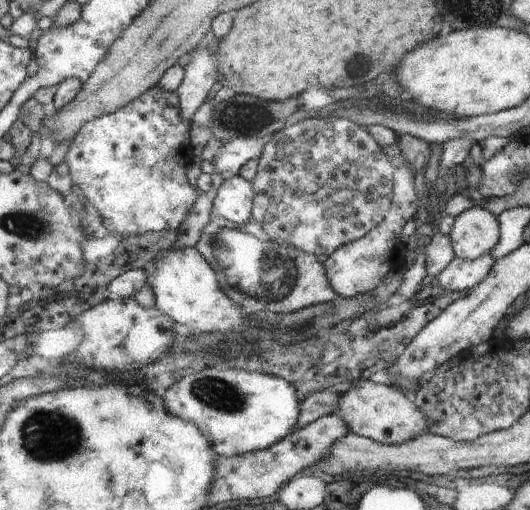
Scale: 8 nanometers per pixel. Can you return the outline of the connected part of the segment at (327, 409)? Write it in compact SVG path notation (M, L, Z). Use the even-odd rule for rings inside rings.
M326 389L303 397L300 400L302 410L299 412L296 429L304 428L304 426L314 422L317 418L334 413L339 396L340 394Z

